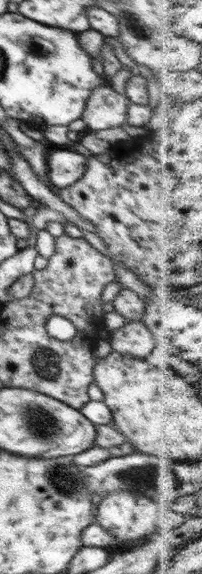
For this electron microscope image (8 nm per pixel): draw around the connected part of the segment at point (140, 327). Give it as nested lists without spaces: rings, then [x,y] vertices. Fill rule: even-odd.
[[[140,320],[127,321],[120,329],[112,332],[110,345],[113,350],[120,352],[120,354],[128,355],[132,358],[145,358],[151,359],[155,353],[155,343],[153,340],[152,332]]]

